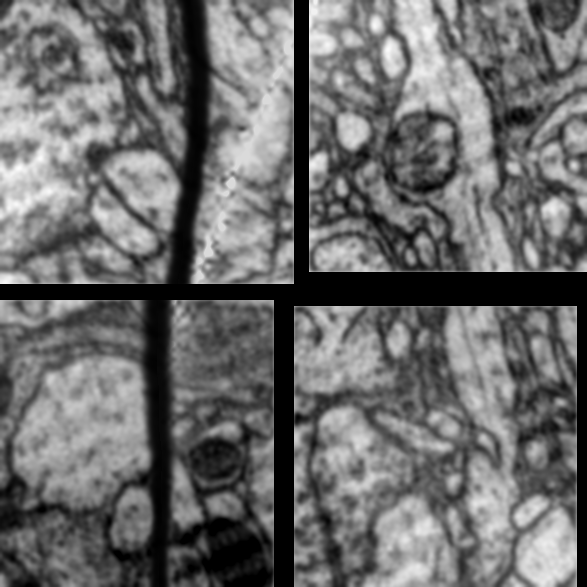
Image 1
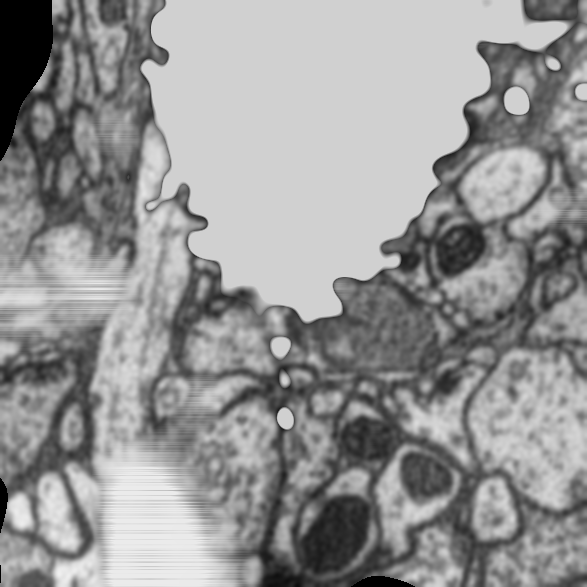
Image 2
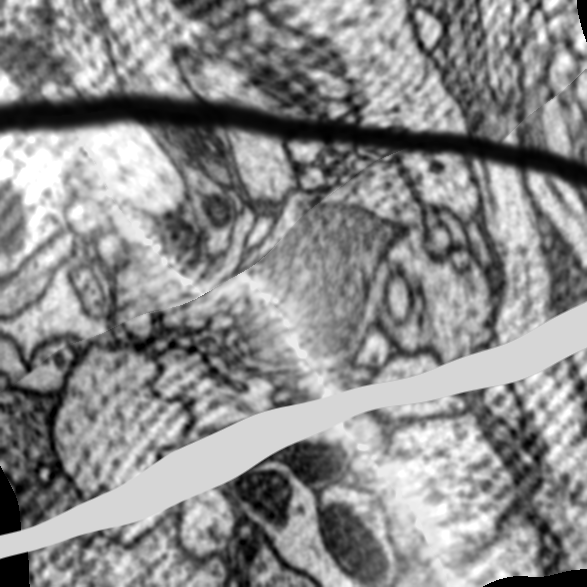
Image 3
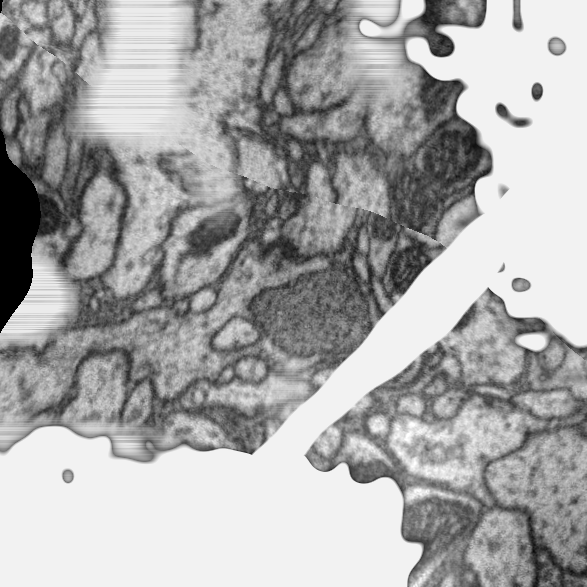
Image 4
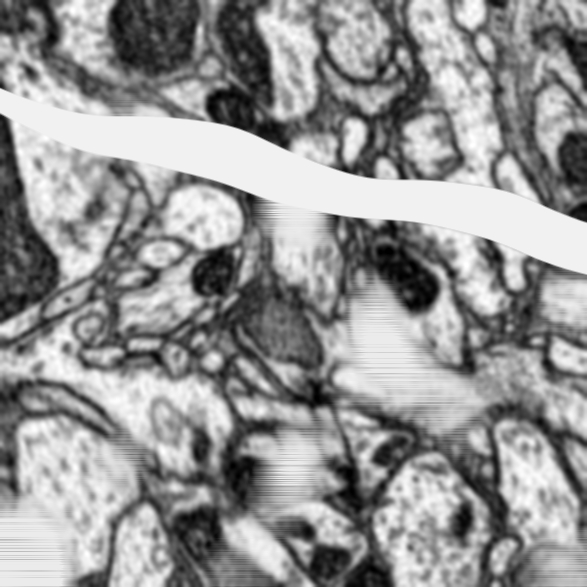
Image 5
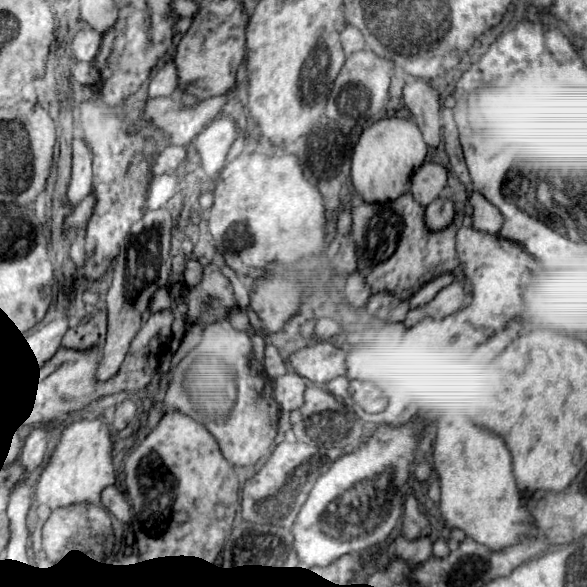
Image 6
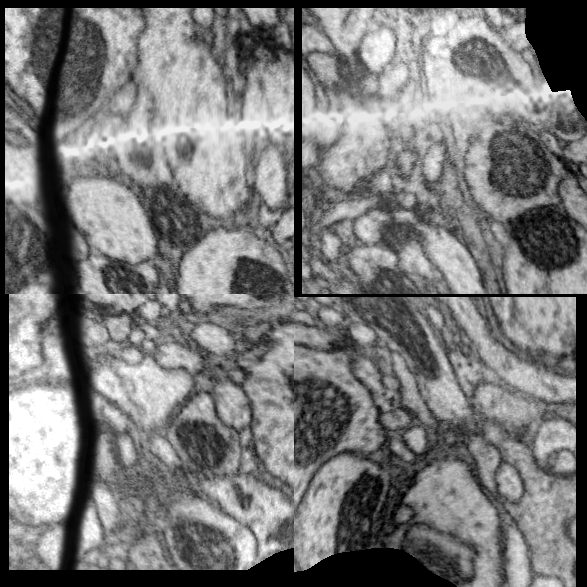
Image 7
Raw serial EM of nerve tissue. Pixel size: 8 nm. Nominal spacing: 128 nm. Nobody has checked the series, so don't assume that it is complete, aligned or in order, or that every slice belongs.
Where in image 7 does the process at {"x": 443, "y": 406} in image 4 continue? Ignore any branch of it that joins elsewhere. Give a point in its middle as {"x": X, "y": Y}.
{"x": 132, "y": 355}

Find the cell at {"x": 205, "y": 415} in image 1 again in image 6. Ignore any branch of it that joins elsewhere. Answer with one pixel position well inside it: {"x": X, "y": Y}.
{"x": 326, "y": 328}

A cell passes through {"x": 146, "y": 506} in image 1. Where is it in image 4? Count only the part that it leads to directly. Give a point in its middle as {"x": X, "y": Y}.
{"x": 499, "y": 553}

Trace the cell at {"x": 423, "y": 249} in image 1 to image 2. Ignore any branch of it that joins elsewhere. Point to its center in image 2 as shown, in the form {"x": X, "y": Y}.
{"x": 203, "y": 283}

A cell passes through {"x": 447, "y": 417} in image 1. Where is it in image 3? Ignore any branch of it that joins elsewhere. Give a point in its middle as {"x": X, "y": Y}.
{"x": 500, "y": 400}

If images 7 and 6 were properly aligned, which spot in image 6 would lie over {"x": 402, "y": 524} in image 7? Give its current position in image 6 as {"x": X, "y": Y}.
{"x": 107, "y": 510}

